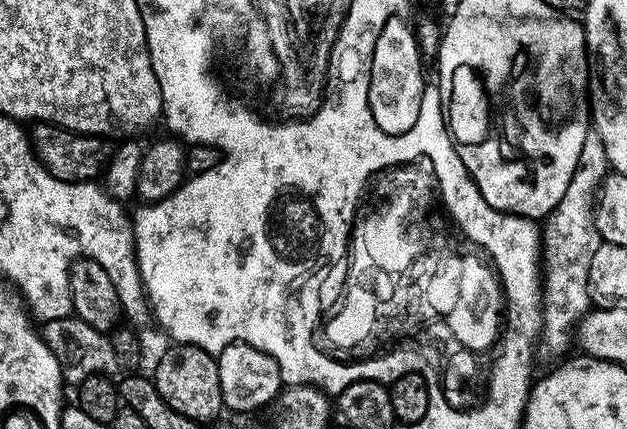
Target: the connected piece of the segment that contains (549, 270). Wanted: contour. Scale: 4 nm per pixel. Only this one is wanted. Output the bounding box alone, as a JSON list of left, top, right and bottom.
[541,130,609,357]

